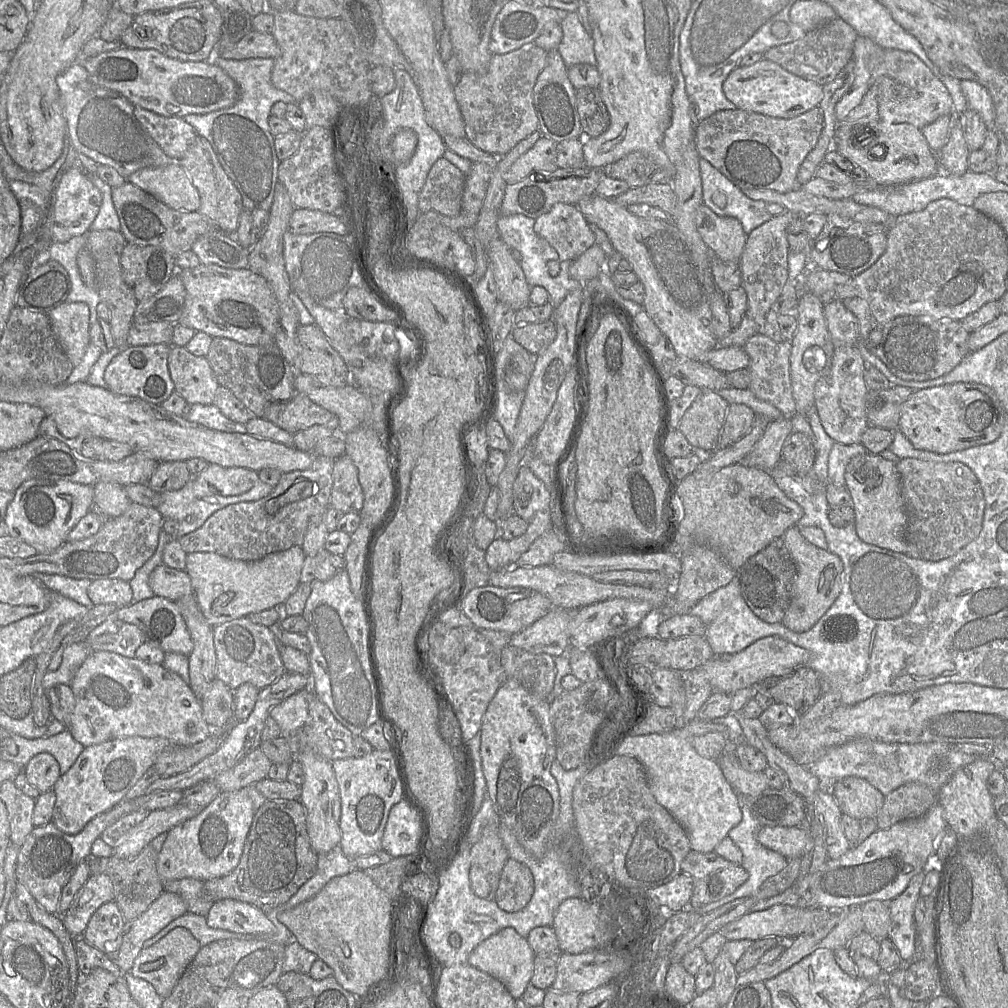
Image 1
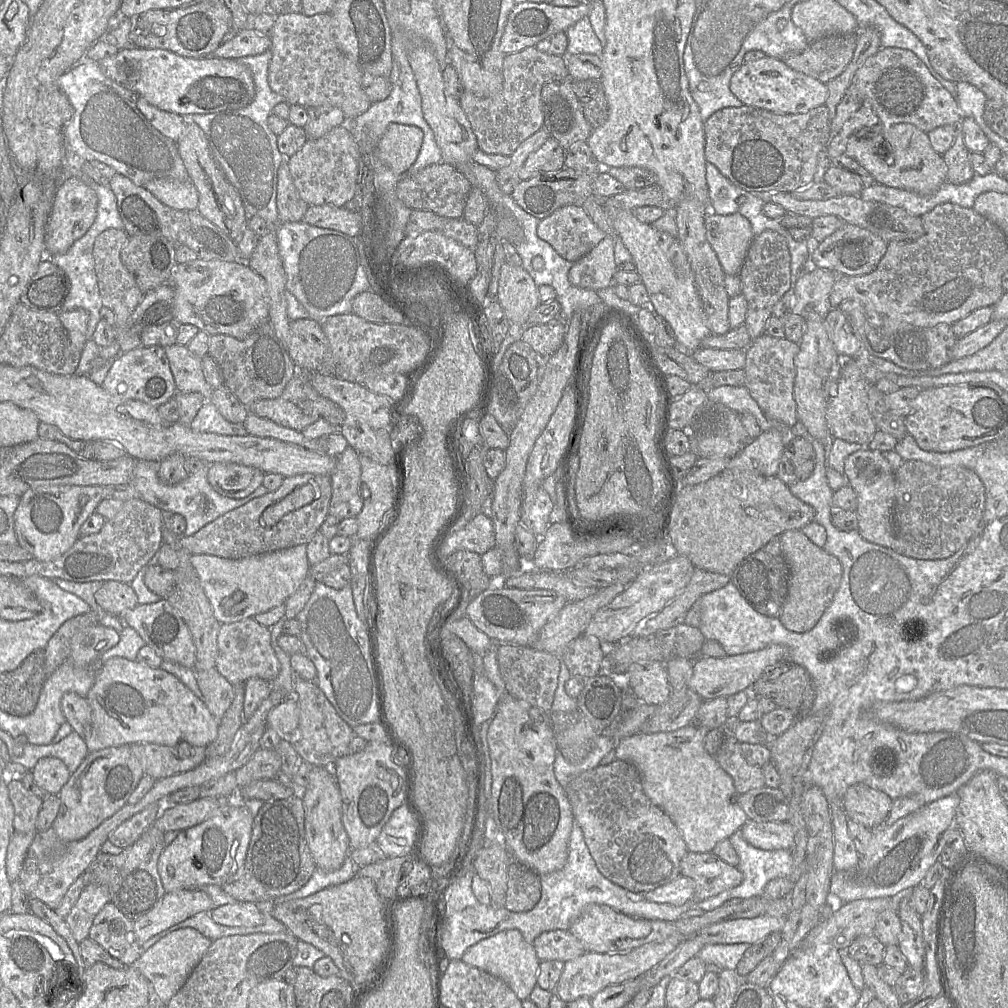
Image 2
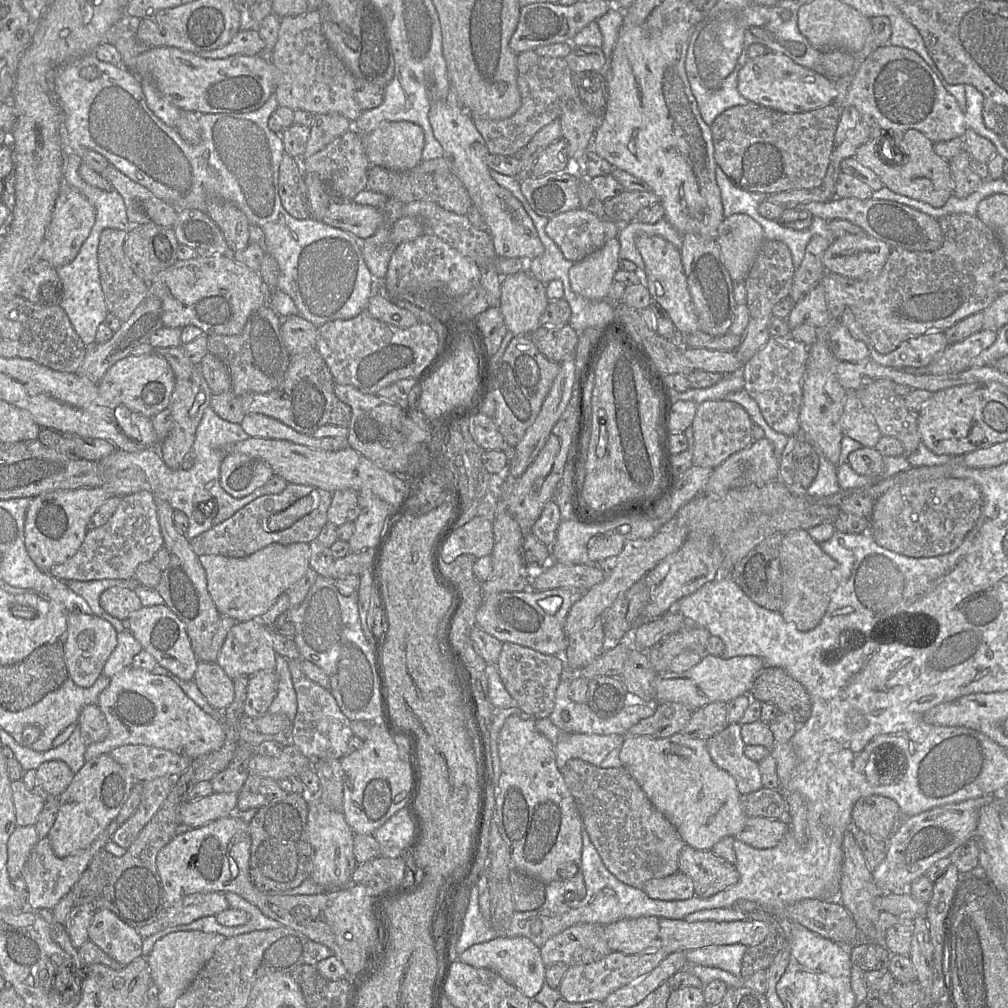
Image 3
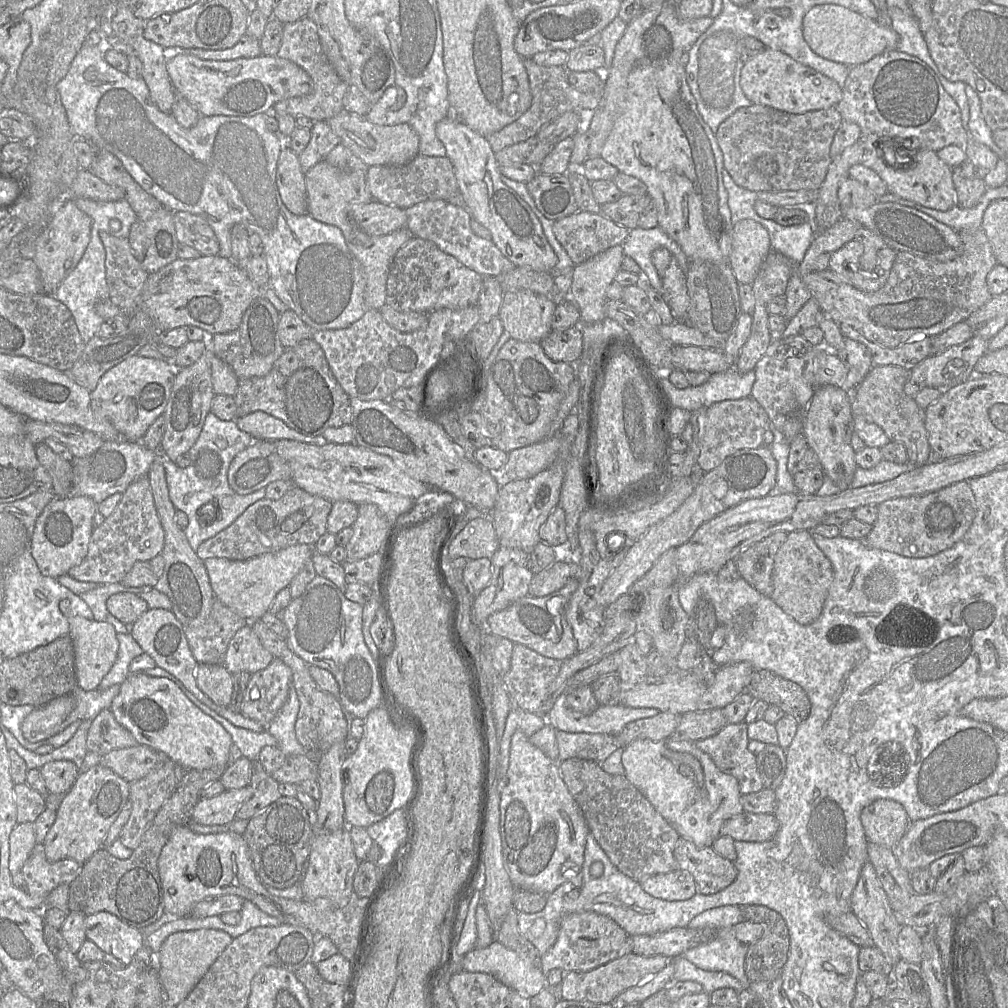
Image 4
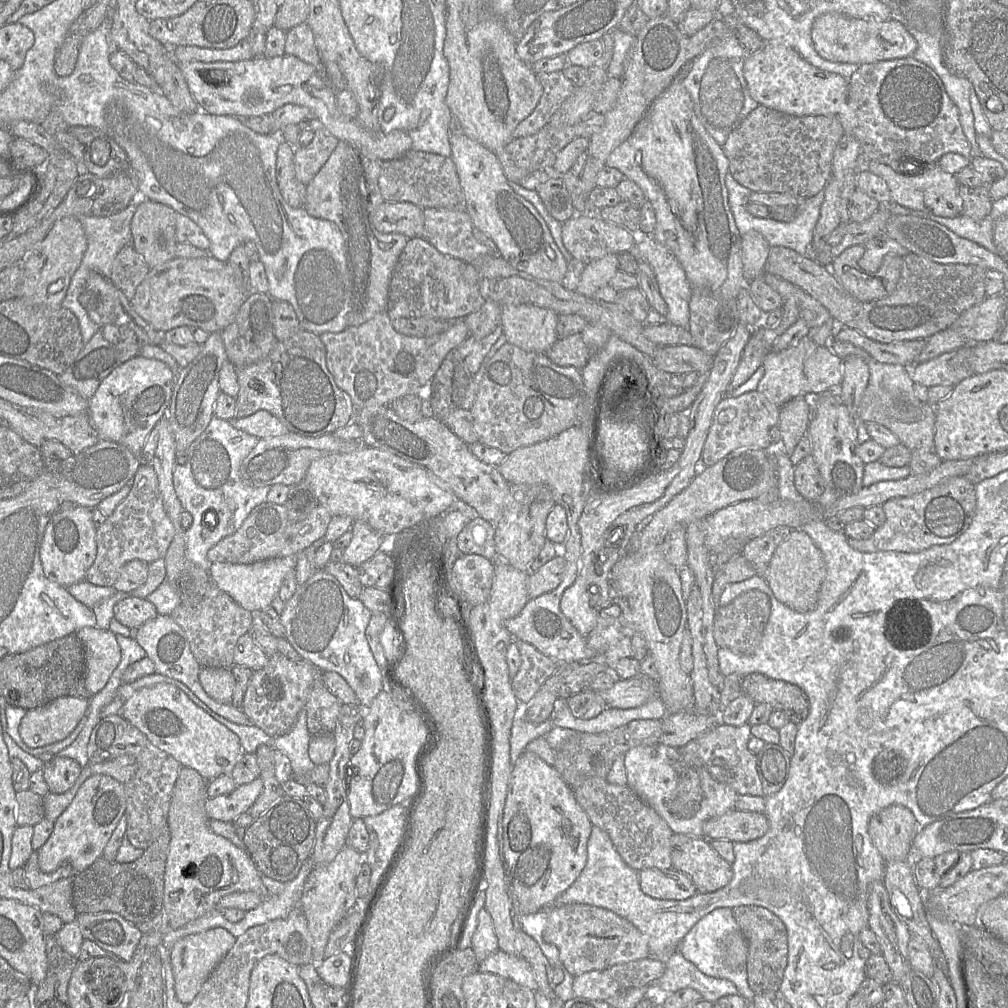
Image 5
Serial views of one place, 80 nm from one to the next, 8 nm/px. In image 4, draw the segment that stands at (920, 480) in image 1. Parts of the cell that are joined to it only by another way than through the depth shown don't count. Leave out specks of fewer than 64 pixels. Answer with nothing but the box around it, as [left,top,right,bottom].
[864,481,976,558]

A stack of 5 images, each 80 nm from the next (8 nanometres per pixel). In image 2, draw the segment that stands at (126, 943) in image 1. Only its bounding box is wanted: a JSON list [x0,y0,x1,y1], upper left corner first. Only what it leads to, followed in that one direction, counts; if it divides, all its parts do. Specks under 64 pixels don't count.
[133,889,214,946]

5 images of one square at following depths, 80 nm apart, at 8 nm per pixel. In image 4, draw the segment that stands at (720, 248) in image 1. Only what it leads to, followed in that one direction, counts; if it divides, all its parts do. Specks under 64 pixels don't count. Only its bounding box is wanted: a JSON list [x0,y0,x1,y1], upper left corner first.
[728,219,771,284]

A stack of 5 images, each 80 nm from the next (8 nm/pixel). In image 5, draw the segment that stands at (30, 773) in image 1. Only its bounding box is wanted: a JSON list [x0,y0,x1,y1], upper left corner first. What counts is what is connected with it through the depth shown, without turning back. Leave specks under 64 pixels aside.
[42,755,82,794]

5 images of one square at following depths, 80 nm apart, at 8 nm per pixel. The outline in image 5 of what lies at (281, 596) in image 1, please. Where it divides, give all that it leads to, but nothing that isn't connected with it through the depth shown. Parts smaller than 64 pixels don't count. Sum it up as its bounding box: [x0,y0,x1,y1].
[209,554,298,612]

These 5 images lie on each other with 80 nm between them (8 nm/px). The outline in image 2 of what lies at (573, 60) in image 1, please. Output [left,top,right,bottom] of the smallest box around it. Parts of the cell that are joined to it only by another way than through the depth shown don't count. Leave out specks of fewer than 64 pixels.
[565,17,602,55]

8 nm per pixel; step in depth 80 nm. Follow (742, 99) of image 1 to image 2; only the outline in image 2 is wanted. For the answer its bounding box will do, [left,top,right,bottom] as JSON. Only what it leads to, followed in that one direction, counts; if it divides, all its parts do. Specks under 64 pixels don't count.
[730,56,828,114]

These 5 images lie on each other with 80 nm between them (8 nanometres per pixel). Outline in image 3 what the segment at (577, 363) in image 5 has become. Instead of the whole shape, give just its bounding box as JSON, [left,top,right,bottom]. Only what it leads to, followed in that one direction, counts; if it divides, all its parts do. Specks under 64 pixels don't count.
[529,324,578,363]

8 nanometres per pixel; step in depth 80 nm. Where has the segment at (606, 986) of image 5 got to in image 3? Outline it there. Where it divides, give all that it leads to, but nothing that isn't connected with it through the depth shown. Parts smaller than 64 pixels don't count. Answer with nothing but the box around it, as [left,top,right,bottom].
[557,950,669,1003]

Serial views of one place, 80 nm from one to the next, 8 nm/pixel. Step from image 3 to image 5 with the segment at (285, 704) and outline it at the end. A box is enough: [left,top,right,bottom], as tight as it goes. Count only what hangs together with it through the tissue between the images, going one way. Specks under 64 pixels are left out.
[273,708,316,785]

